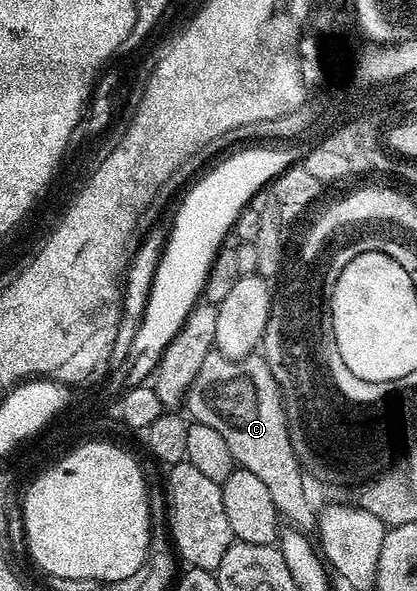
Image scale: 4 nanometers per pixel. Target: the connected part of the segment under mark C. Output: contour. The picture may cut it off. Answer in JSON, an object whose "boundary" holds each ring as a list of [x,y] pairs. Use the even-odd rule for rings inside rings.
{"boundary":[[[217,349],[211,351],[208,357],[204,357],[204,365],[200,365],[200,373],[196,373],[196,381],[192,381],[188,389],[184,411],[191,420],[209,425],[210,428],[216,429],[216,433],[220,433],[220,437],[224,437],[228,449],[232,449],[235,464],[243,471],[256,473],[256,477],[264,481],[268,494],[272,496],[272,505],[276,505],[279,516],[285,522],[286,519],[290,522],[287,524],[307,533],[315,530],[316,507],[310,504],[310,499],[306,496],[308,483],[304,478],[304,468],[290,453],[287,442],[286,407],[282,391],[278,387],[272,369],[261,354],[245,355],[242,359],[229,359]]]}

